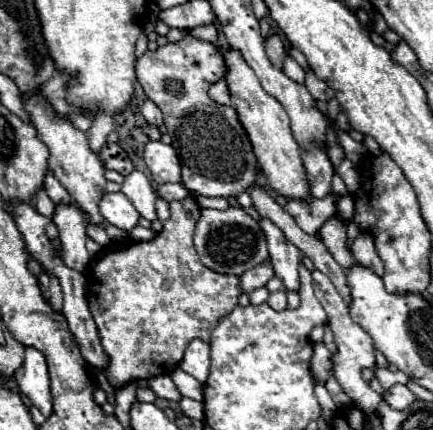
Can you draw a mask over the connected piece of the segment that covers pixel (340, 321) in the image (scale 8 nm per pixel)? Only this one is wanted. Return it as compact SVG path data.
M312 271L312 279L314 279L314 293L318 297L318 301L322 303L326 315L328 315L328 325L334 333L334 343L336 343L336 353L332 353L334 361L334 375L340 387L344 389L346 395L352 397L352 401L364 411L364 413L376 413L378 405L380 405L380 395L376 391L372 391L372 387L362 379L362 369L370 367L374 369L374 343L370 339L370 335L366 335L366 331L354 323L346 311L346 303L340 297L340 293L336 291L336 287L332 285L332 281L322 275L320 271Z

